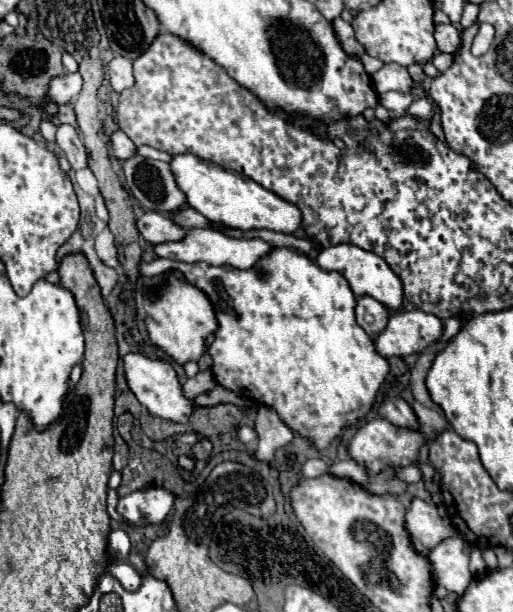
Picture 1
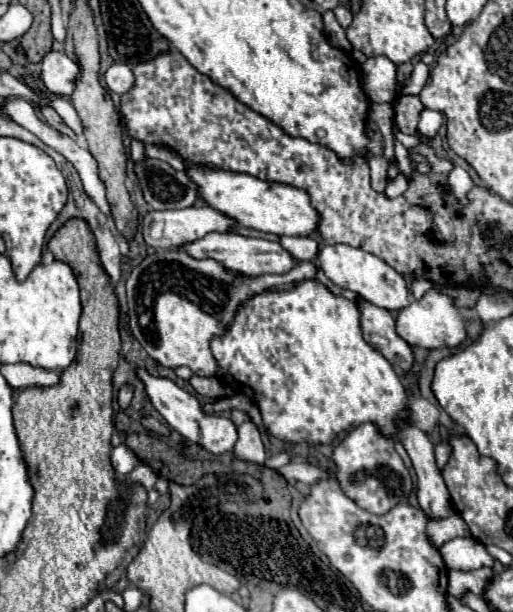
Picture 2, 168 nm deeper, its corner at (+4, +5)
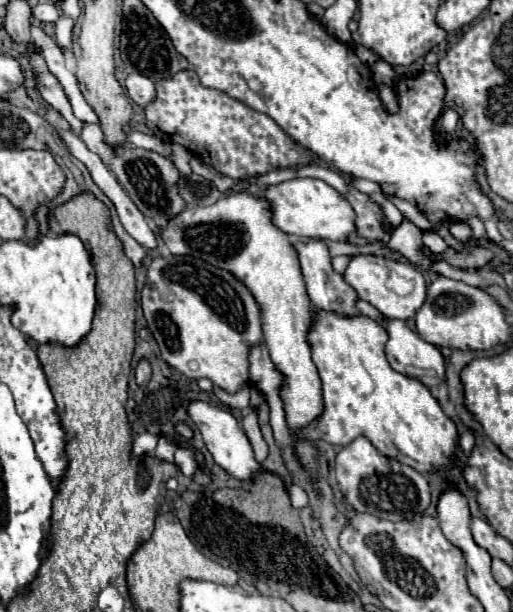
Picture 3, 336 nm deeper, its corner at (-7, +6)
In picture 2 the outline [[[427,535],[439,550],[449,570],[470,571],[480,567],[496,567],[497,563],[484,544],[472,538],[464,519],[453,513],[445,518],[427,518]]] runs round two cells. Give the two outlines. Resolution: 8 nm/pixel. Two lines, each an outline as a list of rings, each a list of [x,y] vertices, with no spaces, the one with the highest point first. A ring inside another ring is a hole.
[[[456,512],[445,518],[427,518],[425,528],[428,538],[436,550],[440,550],[444,543],[448,543],[456,537],[470,535],[468,525]]]
[[[469,535],[456,537],[444,543],[439,553],[449,570],[470,571],[480,567],[496,567],[495,559],[486,550],[484,544],[480,544]]]

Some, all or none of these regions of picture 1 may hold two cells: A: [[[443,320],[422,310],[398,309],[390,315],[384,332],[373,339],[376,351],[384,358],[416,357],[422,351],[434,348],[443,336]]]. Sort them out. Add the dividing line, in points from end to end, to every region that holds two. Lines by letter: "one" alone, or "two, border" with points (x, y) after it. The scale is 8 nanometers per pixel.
A: one

